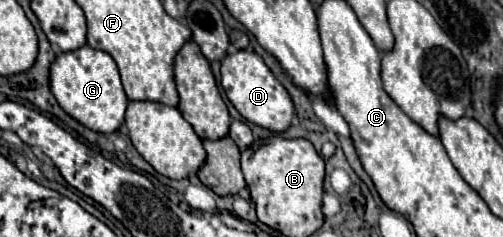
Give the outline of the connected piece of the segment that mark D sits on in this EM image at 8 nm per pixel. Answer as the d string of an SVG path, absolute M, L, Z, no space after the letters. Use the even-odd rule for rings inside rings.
M239 50L233 54L227 54L221 60L221 86L231 100L231 104L237 108L237 112L267 130L283 132L291 126L291 120L295 116L295 108L291 102L291 96L281 86L281 82L271 74L271 70L265 66L263 58L249 50Z

